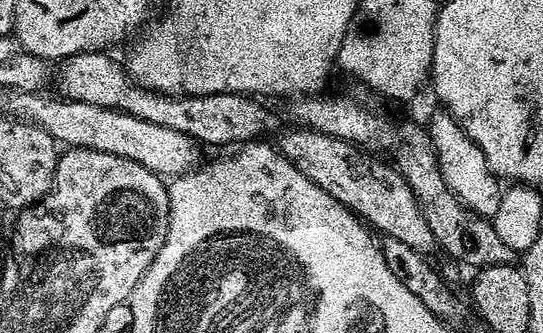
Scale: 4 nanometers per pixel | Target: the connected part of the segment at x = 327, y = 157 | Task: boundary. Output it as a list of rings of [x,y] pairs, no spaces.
[[[285,130],[279,136],[280,152],[306,178],[314,181],[318,189],[330,193],[330,197],[337,199],[343,207],[351,209],[381,236],[398,237],[398,241],[421,253],[437,250],[436,238],[426,221],[420,201],[414,197],[410,185],[406,185],[406,181],[387,162],[379,163],[376,160],[379,158],[369,158],[356,144],[347,143],[338,137],[330,137],[320,131],[295,130]]]

